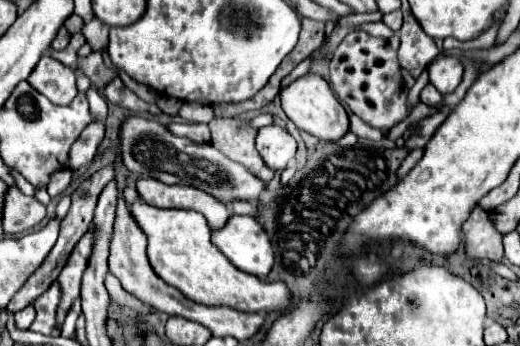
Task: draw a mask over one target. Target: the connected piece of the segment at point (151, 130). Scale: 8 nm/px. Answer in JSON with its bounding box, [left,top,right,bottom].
[121,118,265,204]

